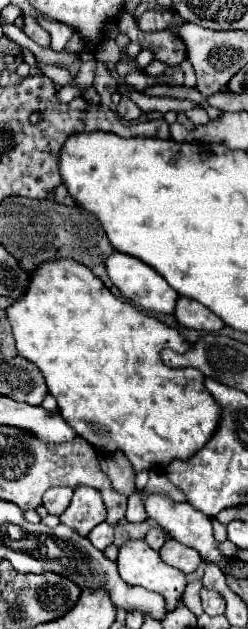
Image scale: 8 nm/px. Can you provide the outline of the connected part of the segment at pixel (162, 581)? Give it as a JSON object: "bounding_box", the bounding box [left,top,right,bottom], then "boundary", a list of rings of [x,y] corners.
{"bounding_box":[118,540,186,612],"boundary":[[[130,540],[126,542],[122,548],[120,548],[120,554],[118,554],[118,572],[120,572],[120,578],[130,584],[130,586],[142,586],[142,588],[148,588],[152,592],[158,592],[164,596],[166,600],[166,612],[172,612],[176,606],[178,606],[178,600],[182,602],[182,594],[186,590],[186,576],[184,572],[164,564],[158,556],[158,552],[154,552],[144,540]]]}

